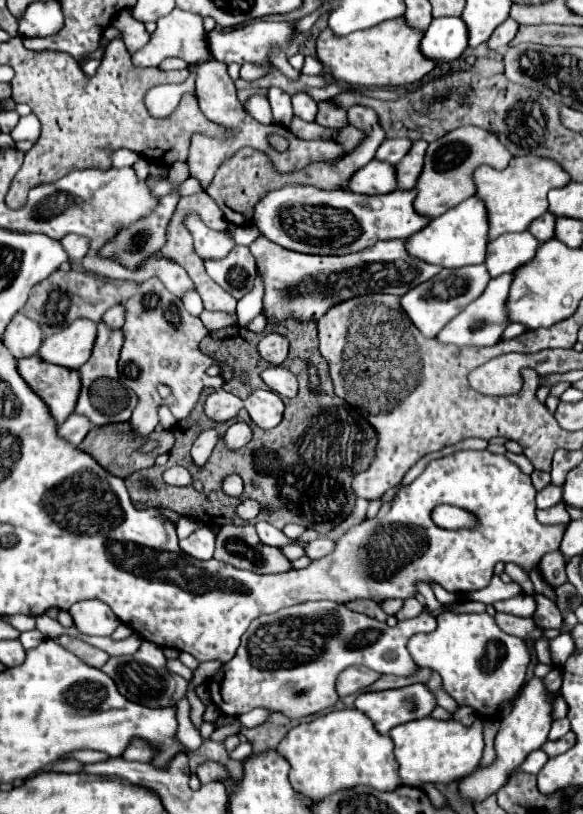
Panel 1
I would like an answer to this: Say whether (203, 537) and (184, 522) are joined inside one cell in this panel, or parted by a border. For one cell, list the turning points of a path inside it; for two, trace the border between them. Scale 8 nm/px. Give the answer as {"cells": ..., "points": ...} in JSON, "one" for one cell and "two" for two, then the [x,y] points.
{"cells":"two","points":[[178,540],[186,539],[187,537],[189,537],[189,535],[191,535],[191,533],[194,533],[201,525]]}

